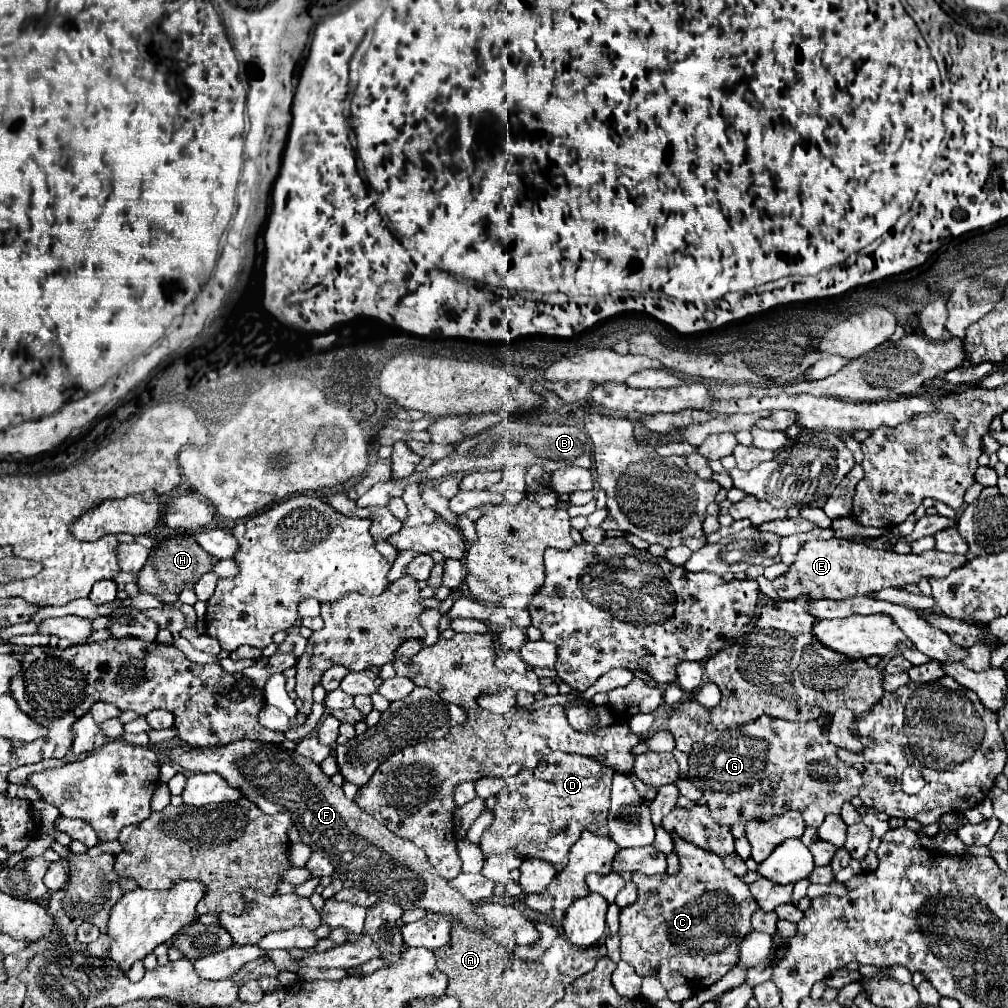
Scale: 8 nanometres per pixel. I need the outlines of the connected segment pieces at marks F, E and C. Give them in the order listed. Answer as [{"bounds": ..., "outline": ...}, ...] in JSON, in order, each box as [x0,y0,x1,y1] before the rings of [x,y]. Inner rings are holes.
[{"bounds":[166,740,484,928],"outline":[[[238,740],[238,742],[226,744],[226,746],[212,746],[212,748],[192,748],[192,746],[178,744],[178,746],[168,746],[166,752],[168,752],[170,760],[174,764],[178,764],[180,768],[184,768],[186,772],[216,772],[216,774],[220,774],[222,778],[226,778],[226,782],[230,786],[244,790],[244,796],[248,800],[256,802],[256,806],[264,814],[290,812],[292,822],[296,822],[296,828],[302,836],[302,842],[332,862],[344,888],[356,888],[356,890],[376,894],[380,900],[394,902],[394,904],[402,906],[404,910],[424,908],[424,910],[432,910],[432,912],[450,914],[470,928],[484,926],[480,922],[480,916],[474,912],[474,904],[470,904],[462,894],[456,894],[456,890],[452,890],[448,886],[448,880],[444,880],[436,874],[436,870],[424,856],[424,850],[420,850],[416,844],[412,844],[408,840],[398,838],[388,828],[384,828],[384,824],[376,822],[376,818],[362,812],[358,808],[358,804],[354,800],[348,800],[344,796],[342,788],[334,786],[330,782],[330,778],[320,770],[320,766],[314,764],[312,760],[308,760],[296,752],[288,752],[280,744],[266,744],[266,742],[254,742],[254,740]]]},{"bounds":[772,538,968,600],"outline":[[[832,538],[832,540],[814,540],[798,550],[796,562],[788,568],[786,574],[778,576],[772,584],[782,600],[798,598],[808,594],[810,598],[832,598],[844,600],[854,596],[876,594],[882,588],[904,588],[906,584],[918,584],[926,578],[944,578],[952,570],[962,568],[968,562],[968,556],[944,554],[938,550],[928,550],[924,554],[896,554],[890,550],[870,548],[862,542]]]},{"bounds":[620,838,758,990],"outline":[[[674,838],[674,846],[680,858],[680,872],[676,876],[662,874],[660,878],[634,874],[634,884],[638,886],[638,900],[620,910],[620,942],[622,942],[622,960],[634,966],[636,972],[658,972],[660,982],[666,990],[676,984],[686,984],[690,988],[708,988],[718,982],[740,958],[740,944],[746,934],[752,932],[750,918],[758,910],[756,900],[750,896],[748,886],[734,876],[724,864],[722,858],[692,846],[690,842],[680,842]]]}]

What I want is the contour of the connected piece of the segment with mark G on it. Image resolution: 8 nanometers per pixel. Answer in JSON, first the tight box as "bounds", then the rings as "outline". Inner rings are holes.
{"bounds":[688,716,862,828],"outline":[[[760,716],[742,726],[734,726],[726,736],[716,736],[710,732],[692,746],[692,752],[688,756],[688,778],[696,788],[700,788],[712,816],[718,822],[724,822],[724,826],[732,826],[736,822],[744,824],[754,818],[766,820],[786,810],[798,810],[802,812],[808,826],[818,828],[828,814],[840,814],[842,804],[858,796],[858,790],[862,786],[860,772],[836,756],[838,748],[828,740],[822,728],[824,718],[810,722],[790,722],[772,716]]]}

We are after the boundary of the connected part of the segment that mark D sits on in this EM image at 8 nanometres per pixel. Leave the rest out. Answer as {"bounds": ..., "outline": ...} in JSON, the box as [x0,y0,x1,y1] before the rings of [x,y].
{"bounds":[480,752,614,872],"outline":[[[552,752],[550,762],[540,762],[536,768],[532,770],[522,770],[518,776],[512,776],[512,778],[506,778],[506,786],[504,790],[498,794],[498,806],[494,810],[494,820],[492,824],[486,828],[486,832],[482,834],[480,838],[480,848],[484,852],[484,856],[492,856],[492,854],[502,854],[506,850],[514,850],[520,858],[540,858],[540,860],[546,860],[550,862],[558,872],[564,870],[564,866],[568,864],[568,852],[572,848],[572,844],[580,838],[580,834],[584,830],[590,830],[598,836],[608,836],[608,828],[606,828],[606,816],[608,816],[608,790],[612,786],[612,776],[614,776],[614,770],[608,770],[608,766],[600,766],[600,762],[592,760],[592,758],[584,758],[584,756],[576,756],[576,754],[564,754],[564,752]]]}

